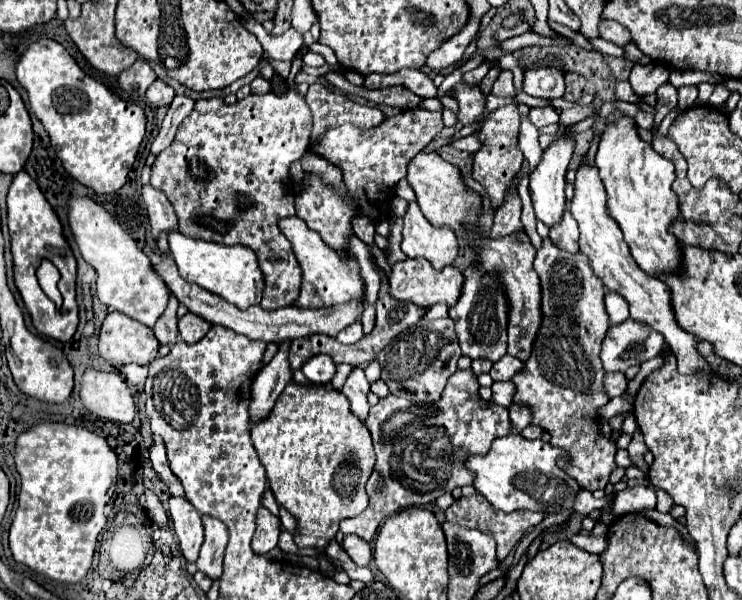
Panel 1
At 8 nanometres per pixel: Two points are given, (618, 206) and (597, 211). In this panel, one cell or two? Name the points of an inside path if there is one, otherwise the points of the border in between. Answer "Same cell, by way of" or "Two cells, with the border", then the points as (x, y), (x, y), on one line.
Two cells, with the border (594, 162), (598, 168), (599, 178), (603, 181), (603, 186), (606, 190), (609, 214), (613, 216), (619, 228), (621, 228), (633, 259)

